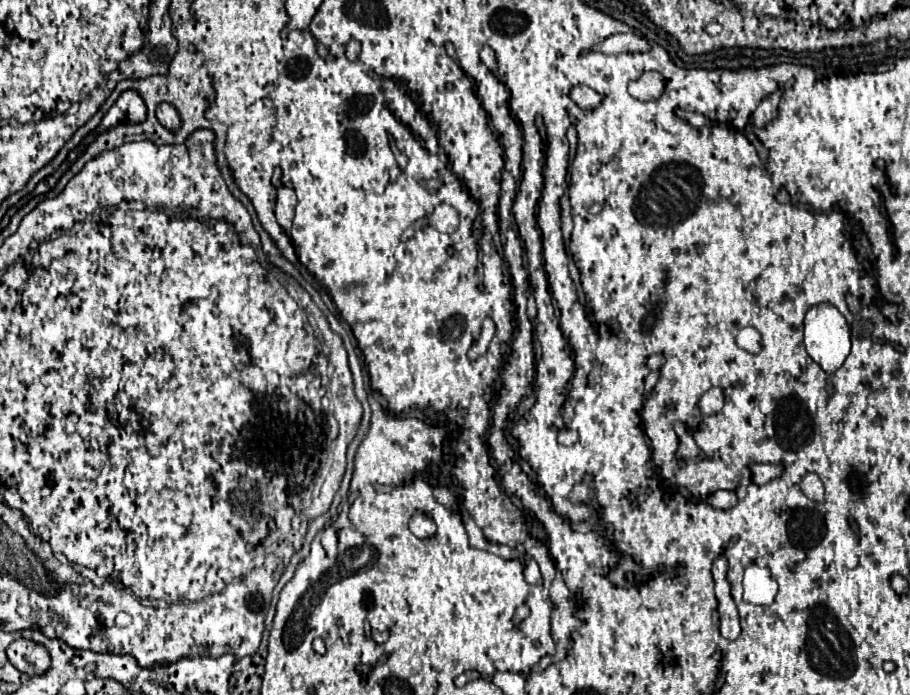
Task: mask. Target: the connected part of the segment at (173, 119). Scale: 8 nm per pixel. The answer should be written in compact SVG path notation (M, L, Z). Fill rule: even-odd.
M162 102L162 104L156 108L156 118L158 118L158 122L160 122L164 128L168 128L168 130L176 130L176 128L180 126L180 116L178 116L178 112L176 112L176 108L174 108L172 104Z

